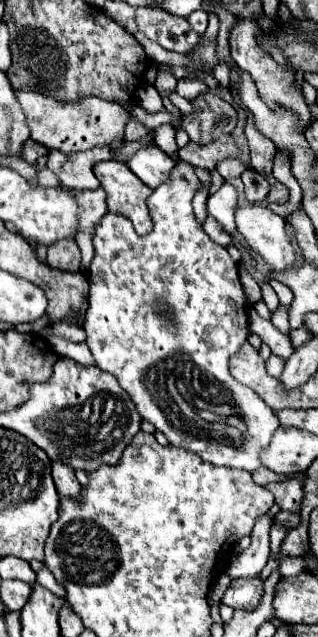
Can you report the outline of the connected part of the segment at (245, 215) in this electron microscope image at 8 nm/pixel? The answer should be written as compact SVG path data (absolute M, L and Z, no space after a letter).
M256 204L238 206L236 226L248 246L256 250L272 270L288 270L294 266L296 254L286 236L286 224L278 214Z

